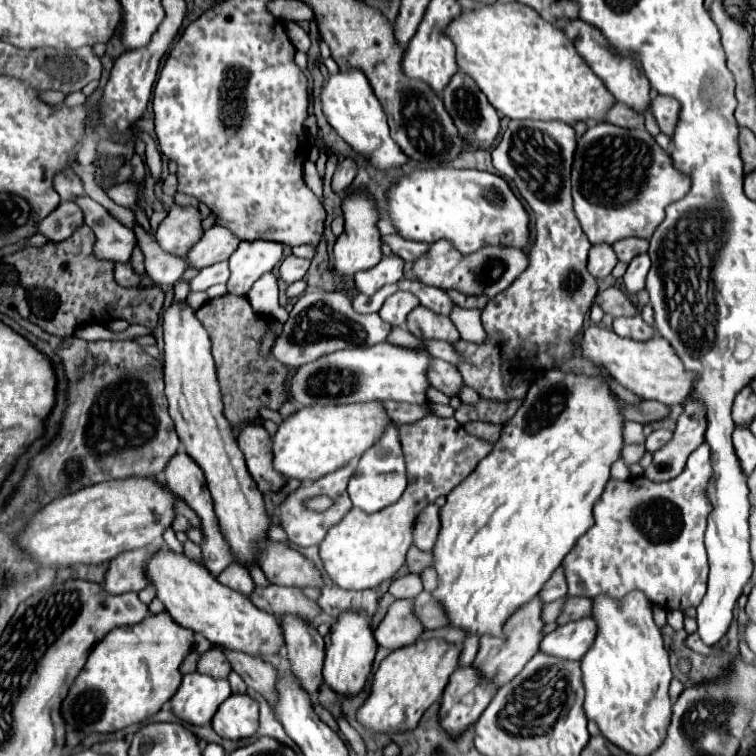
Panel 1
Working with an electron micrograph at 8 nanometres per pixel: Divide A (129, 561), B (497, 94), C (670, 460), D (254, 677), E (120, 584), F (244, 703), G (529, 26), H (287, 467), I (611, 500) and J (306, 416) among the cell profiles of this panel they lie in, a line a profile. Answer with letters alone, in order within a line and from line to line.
A E
B G
C
D
F
H J
I

